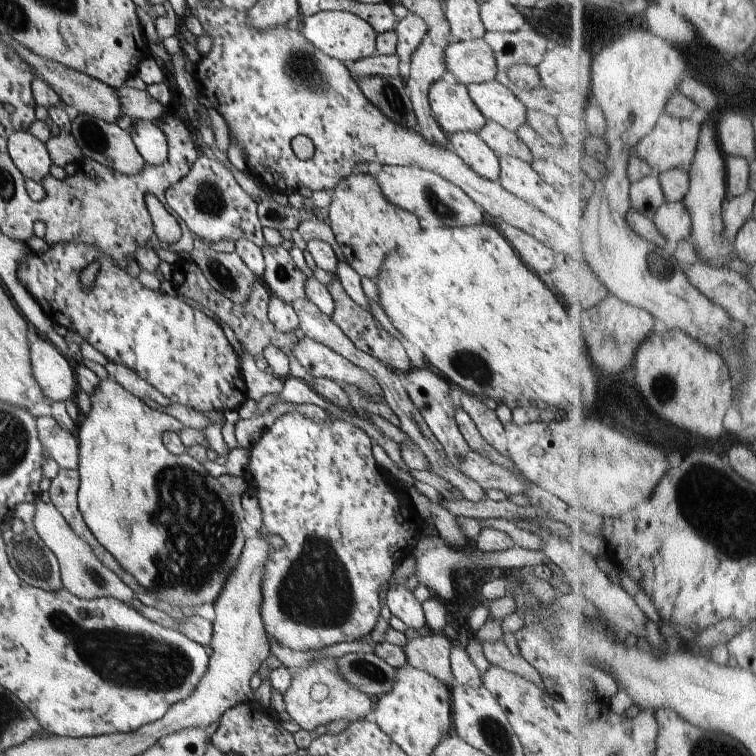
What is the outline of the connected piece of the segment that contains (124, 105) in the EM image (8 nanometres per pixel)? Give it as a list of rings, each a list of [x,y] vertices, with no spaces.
[[[125,84],[114,90],[123,114],[130,118],[151,120],[154,123],[171,110],[154,100],[146,90],[135,89]]]

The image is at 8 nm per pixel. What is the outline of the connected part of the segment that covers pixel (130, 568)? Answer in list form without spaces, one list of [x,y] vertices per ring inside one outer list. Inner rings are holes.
[[[113,376],[99,379],[97,389],[89,395],[91,398],[91,410],[86,415],[86,420],[79,424],[78,437],[79,441],[79,475],[80,486],[77,492],[77,501],[79,511],[84,517],[87,527],[96,537],[96,540],[110,551],[116,560],[122,565],[124,571],[128,572],[136,582],[140,583],[144,588],[151,592],[159,594],[159,600],[169,603],[172,606],[198,606],[207,602],[213,604],[216,597],[220,594],[230,571],[237,563],[238,557],[242,554],[245,545],[244,534],[242,533],[242,524],[234,509],[234,502],[230,500],[230,496],[224,492],[222,485],[216,477],[212,477],[204,465],[196,461],[193,457],[184,453],[183,455],[172,454],[163,443],[163,434],[166,431],[174,431],[177,433],[183,427],[183,424],[165,412],[160,412],[146,405],[141,398],[136,397],[128,390],[124,389]]]

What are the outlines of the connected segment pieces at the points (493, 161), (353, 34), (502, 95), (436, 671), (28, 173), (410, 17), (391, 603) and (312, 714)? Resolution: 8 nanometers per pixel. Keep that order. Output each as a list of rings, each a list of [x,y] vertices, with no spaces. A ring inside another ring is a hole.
[[[472,131],[454,133],[450,138],[450,146],[476,174],[491,181],[499,180],[499,157],[478,133]]]
[[[320,11],[312,16],[301,16],[300,28],[306,40],[328,56],[337,58],[339,61],[357,61],[376,54],[377,32],[366,19],[353,12]]]
[[[498,79],[483,83],[470,83],[470,98],[487,118],[515,131],[527,122],[525,104],[514,94],[514,91]]]
[[[436,632],[429,636],[407,639],[404,649],[407,663],[429,672],[452,689],[457,680],[451,671],[450,651],[454,641]]]
[[[29,130],[18,131],[8,135],[7,149],[15,166],[18,167],[18,170],[25,178],[31,178],[36,182],[44,183],[44,178],[50,175],[50,166],[53,164],[45,143],[38,140]]]
[[[408,13],[403,19],[398,19],[394,26],[397,36],[397,53],[400,57],[399,74],[403,78],[409,75],[409,64],[412,53],[422,42],[426,34],[427,24],[421,16]]]
[[[402,577],[397,584],[388,587],[386,604],[392,615],[396,615],[403,628],[419,629],[426,624],[421,603],[407,587],[407,578]]]
[[[323,658],[314,661],[308,668],[292,670],[290,688],[283,694],[287,712],[292,720],[312,734],[317,734],[326,724],[340,718],[350,723],[370,718],[374,709],[375,699],[349,685],[341,677],[336,661],[336,659]]]

